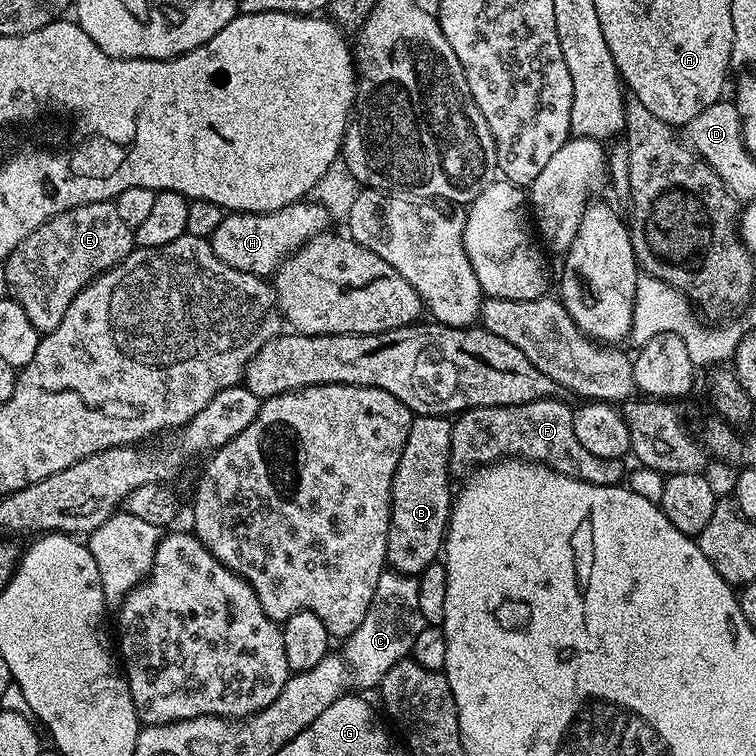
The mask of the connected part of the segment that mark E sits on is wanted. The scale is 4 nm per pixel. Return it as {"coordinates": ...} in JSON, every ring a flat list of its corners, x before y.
{"coordinates":[[111,200,74,206,38,226,3,261,4,280,12,291,9,292,11,299,26,310,26,318,34,322,41,334,53,332,58,322,66,318,70,302,78,298,80,291,132,253,133,225,124,221,116,206]]}

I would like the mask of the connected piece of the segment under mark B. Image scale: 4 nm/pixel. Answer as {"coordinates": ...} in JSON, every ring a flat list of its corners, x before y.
{"coordinates":[[413,415,410,434,406,434,406,446,402,446,402,458,398,458,398,470,394,470,392,483,386,564,393,572,417,577,426,566,437,563,441,555,454,499,454,488,448,485,452,476,451,437,452,420,449,417]]}

